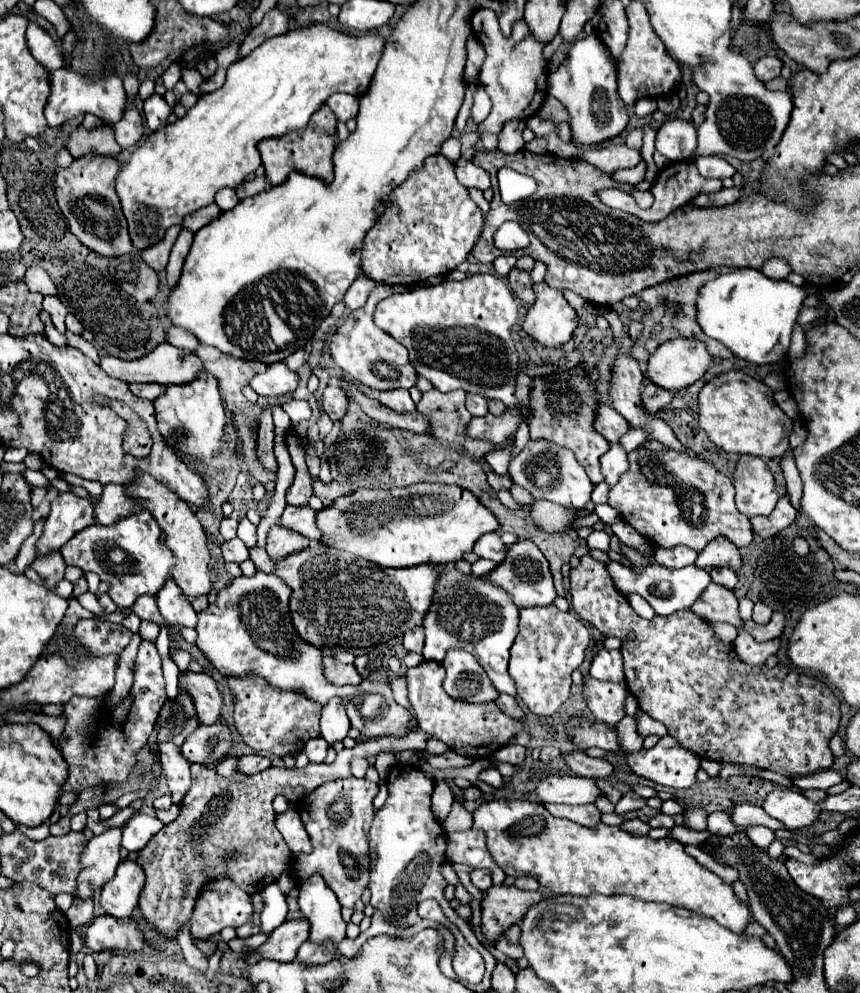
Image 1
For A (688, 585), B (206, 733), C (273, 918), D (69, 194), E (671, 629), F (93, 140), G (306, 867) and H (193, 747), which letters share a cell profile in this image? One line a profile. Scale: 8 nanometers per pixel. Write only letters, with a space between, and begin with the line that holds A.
A
B H
C
D
E
F
G

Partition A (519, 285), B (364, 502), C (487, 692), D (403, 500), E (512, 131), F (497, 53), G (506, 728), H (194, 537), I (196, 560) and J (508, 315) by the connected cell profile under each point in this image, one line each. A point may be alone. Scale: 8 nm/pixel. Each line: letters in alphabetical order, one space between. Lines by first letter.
A
B D
C
E
F
G
H I
J

